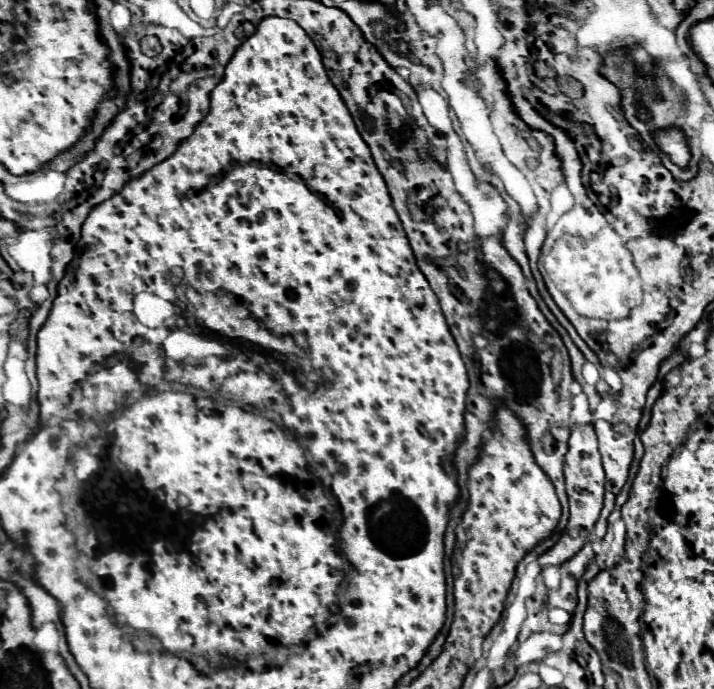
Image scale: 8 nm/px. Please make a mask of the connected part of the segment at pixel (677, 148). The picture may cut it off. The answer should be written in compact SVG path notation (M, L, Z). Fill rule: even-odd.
M670 128L670 130L660 130L654 134L656 144L662 152L670 154L670 158L678 164L678 166L686 166L690 160L690 150L686 146L686 136L678 130L678 128Z

